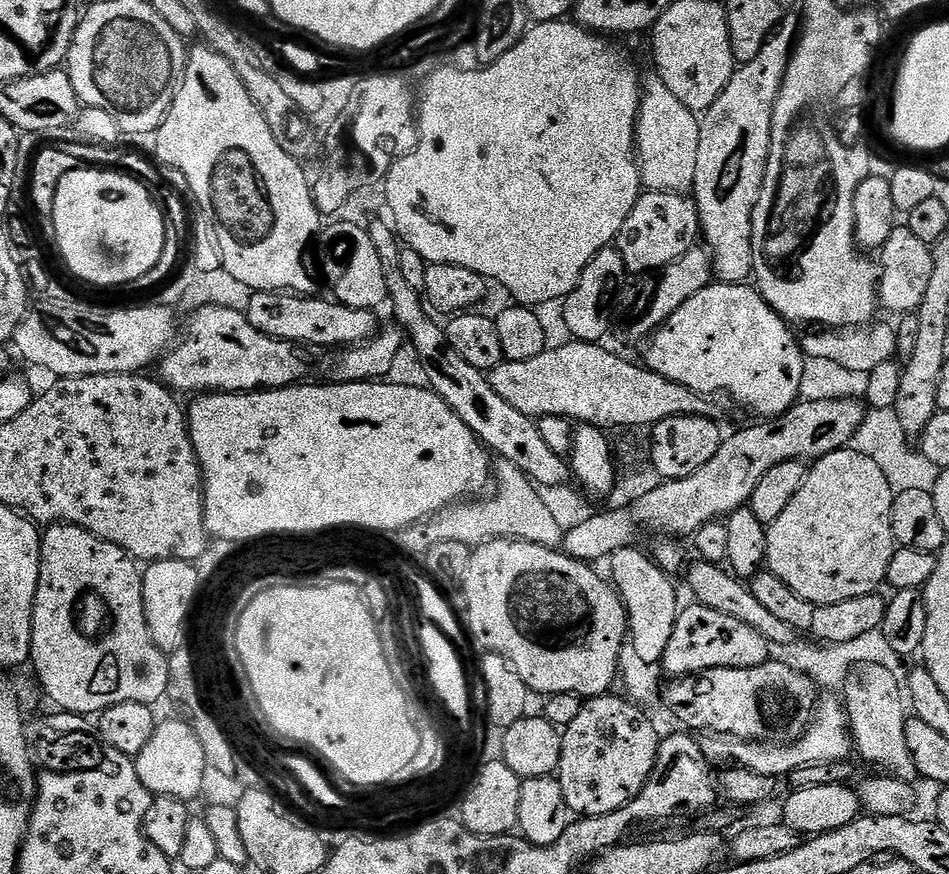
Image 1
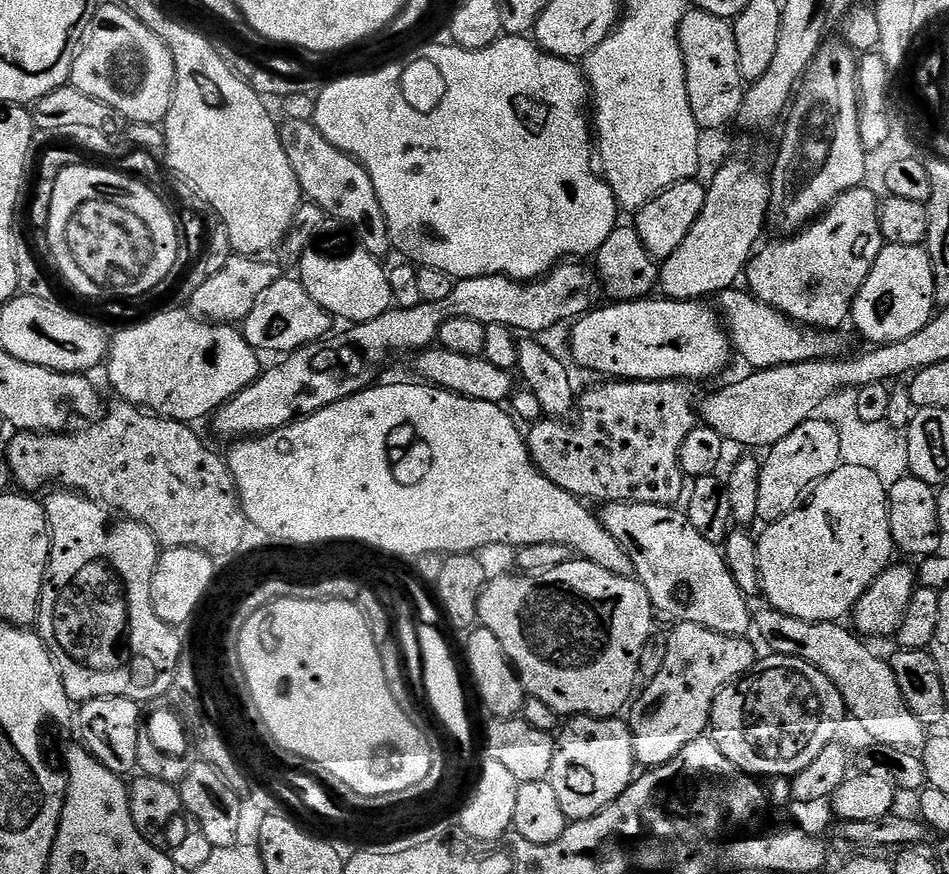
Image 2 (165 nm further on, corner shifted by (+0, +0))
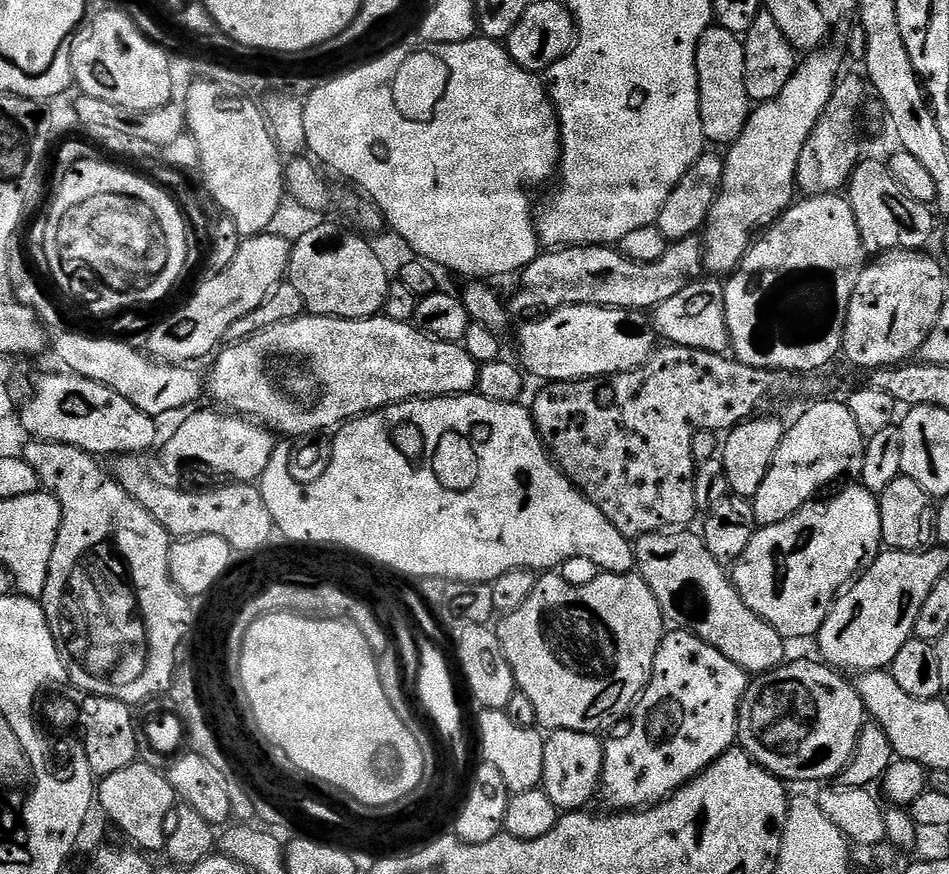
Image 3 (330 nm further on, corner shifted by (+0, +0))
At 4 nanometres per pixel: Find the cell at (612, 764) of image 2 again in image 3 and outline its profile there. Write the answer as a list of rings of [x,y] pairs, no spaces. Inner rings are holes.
[[[578,730],[549,731],[544,741],[544,793],[557,810],[580,810],[591,796],[597,795],[604,769],[604,746],[599,735]]]

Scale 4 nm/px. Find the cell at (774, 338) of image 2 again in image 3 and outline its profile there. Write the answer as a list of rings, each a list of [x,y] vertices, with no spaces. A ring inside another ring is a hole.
[[[702,278],[690,286],[682,290],[681,293],[676,294],[673,298],[667,299],[666,302],[660,303],[659,306],[653,309],[652,316],[654,316],[653,331],[667,343],[675,347],[690,348],[690,349],[704,349],[707,352],[714,352],[718,354],[725,353],[730,346],[729,330],[726,326],[725,320],[725,296],[724,287],[721,281],[716,282],[714,278]]]

